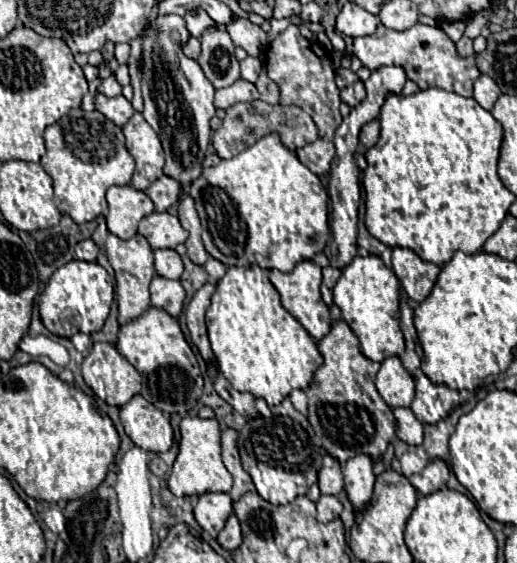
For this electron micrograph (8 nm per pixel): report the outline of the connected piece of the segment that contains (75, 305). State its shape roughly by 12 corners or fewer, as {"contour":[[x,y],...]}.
{"contour":[[96,262],[58,268],[40,296],[60,338],[98,332],[114,282]]}

